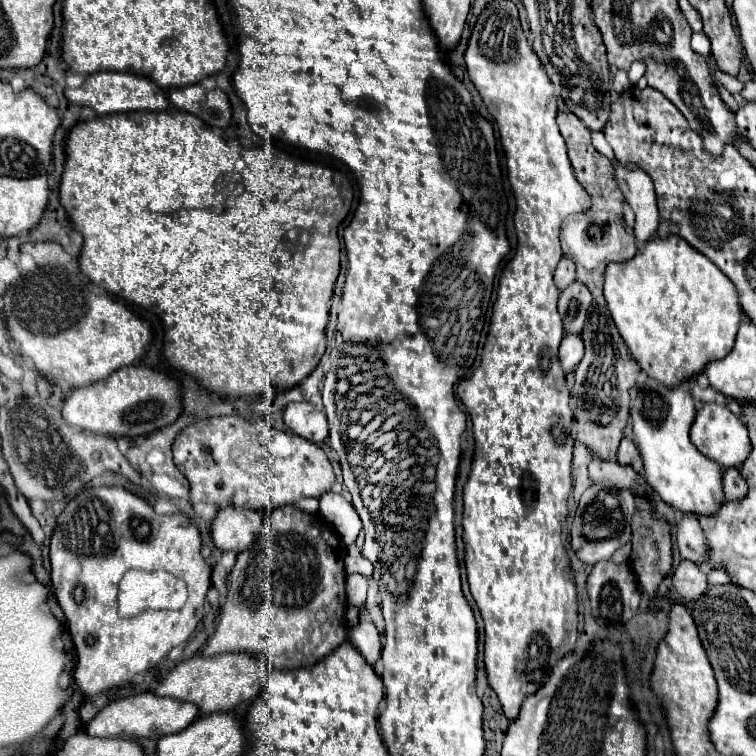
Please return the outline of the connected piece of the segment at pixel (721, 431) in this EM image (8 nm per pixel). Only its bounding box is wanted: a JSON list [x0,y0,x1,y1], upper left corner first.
[690,402,752,468]

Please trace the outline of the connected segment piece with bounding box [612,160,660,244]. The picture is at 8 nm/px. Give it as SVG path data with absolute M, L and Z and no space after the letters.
M612 160L612 166L616 184L636 214L636 226L634 226L636 240L638 244L644 244L656 234L660 224L652 180L640 168L630 164L624 166L620 160Z

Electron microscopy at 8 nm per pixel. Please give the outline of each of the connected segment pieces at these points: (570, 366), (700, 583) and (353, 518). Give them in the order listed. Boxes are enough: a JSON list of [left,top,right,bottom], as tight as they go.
[[560,336,584,374],[672,560,708,600],[320,492,362,544]]

